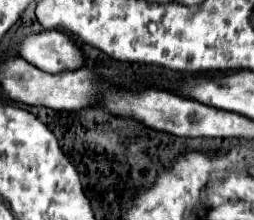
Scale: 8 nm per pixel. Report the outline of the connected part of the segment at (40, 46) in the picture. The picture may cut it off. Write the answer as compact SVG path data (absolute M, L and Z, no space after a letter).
M42 31L28 35L20 43L20 55L46 73L76 71L84 67L84 53L62 31Z

